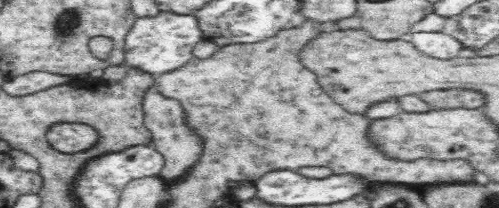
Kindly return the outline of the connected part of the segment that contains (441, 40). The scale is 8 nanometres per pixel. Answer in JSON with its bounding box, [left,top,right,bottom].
[410,32,464,59]

